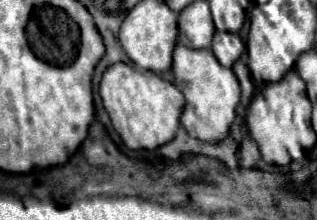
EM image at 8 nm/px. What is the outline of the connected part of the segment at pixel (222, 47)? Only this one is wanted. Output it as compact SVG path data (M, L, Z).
M218 31L214 35L212 41L212 51L216 55L216 59L224 65L224 67L232 67L236 63L236 59L242 55L246 46L242 39L236 33L228 33L228 31Z

